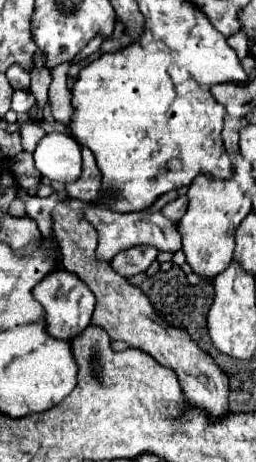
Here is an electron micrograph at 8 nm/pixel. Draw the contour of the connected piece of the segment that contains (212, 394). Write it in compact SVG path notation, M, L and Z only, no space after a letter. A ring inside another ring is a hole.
M58 203L50 215L54 223L52 231L62 253L62 267L78 275L96 297L92 325L104 329L110 339L126 341L130 347L136 347L154 357L160 365L174 369L178 381L182 383L186 399L190 399L196 407L206 409L210 417L220 417L228 413L228 395L230 395L228 375L214 363L214 359L208 353L204 353L198 347L196 341L190 339L186 331L166 325L160 313L150 303L150 299L138 287L130 285L126 277L118 275L108 261L96 259L98 233L86 221L84 211L70 209L66 203Z

